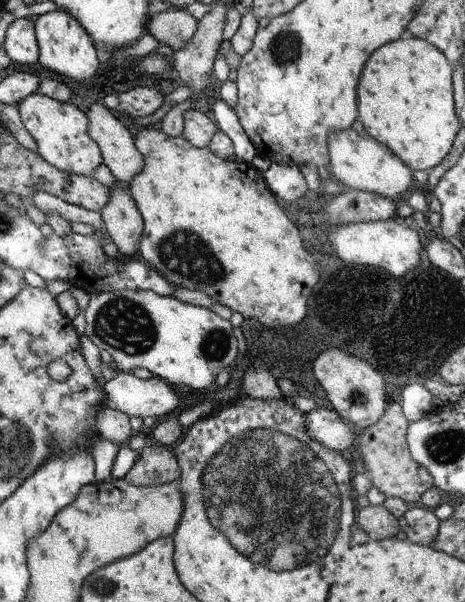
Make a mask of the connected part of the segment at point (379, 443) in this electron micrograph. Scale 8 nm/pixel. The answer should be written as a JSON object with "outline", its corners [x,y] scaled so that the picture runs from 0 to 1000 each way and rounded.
{"outline":[[[839,666],[828,686],[815,693],[815,699],[787,713],[768,716],[761,736],[781,761],[789,779],[787,787],[802,809],[809,809],[832,827],[854,826],[871,837],[901,834],[914,816],[935,809],[927,786],[910,772],[901,772],[880,752],[877,706],[880,701],[867,688],[862,673]]]}

